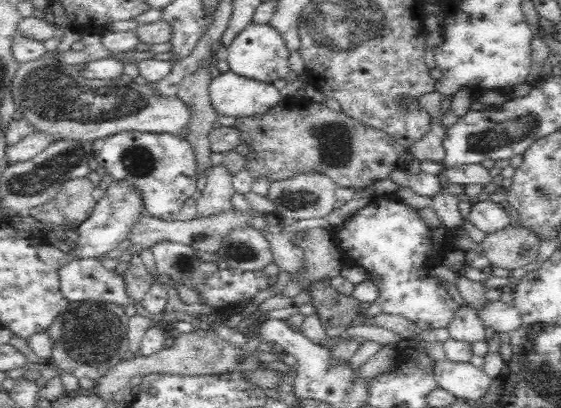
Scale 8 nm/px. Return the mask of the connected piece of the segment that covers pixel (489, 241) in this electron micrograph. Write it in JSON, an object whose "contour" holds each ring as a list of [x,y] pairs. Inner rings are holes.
{"contour":[[[508,225],[486,234],[479,243],[479,251],[489,259],[491,265],[512,272],[538,257],[538,243],[538,236],[532,230]]]}

